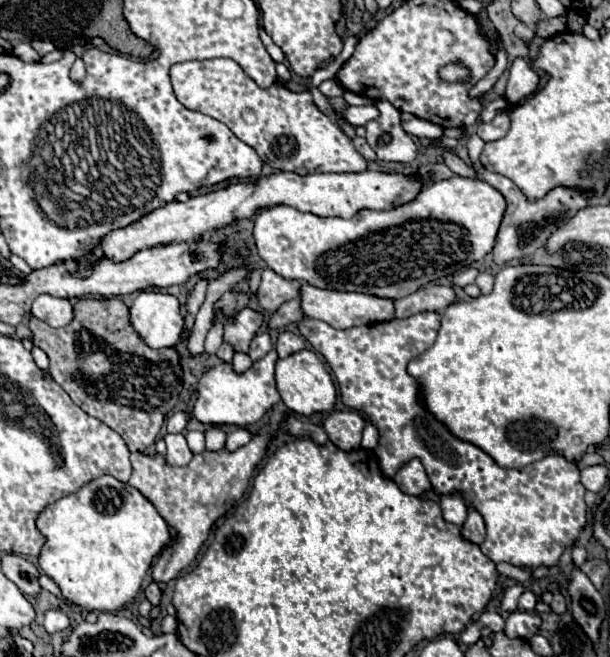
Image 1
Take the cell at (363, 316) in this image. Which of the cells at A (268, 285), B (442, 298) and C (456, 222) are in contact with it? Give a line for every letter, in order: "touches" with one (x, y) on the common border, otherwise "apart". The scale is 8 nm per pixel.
A: touches (299, 289)
B: touches (393, 309)
C: touches (349, 291)

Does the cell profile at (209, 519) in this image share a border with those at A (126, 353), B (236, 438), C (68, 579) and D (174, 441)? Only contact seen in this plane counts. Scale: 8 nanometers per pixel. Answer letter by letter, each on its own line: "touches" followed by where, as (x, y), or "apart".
A: touches (139, 452)
B: touches (240, 446)
C: touches (150, 503)
D: touches (176, 465)

